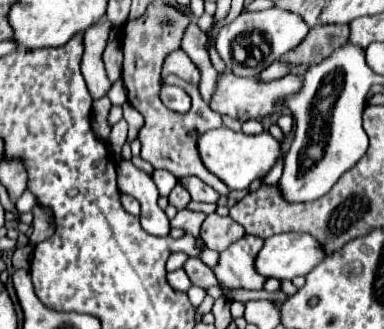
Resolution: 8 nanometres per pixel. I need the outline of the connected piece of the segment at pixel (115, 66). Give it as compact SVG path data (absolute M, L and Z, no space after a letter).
M116 41L108 43L106 45L106 51L104 51L104 65L106 65L106 71L108 71L108 79L114 83L120 79L120 71L122 71L122 53L120 53L120 47Z

